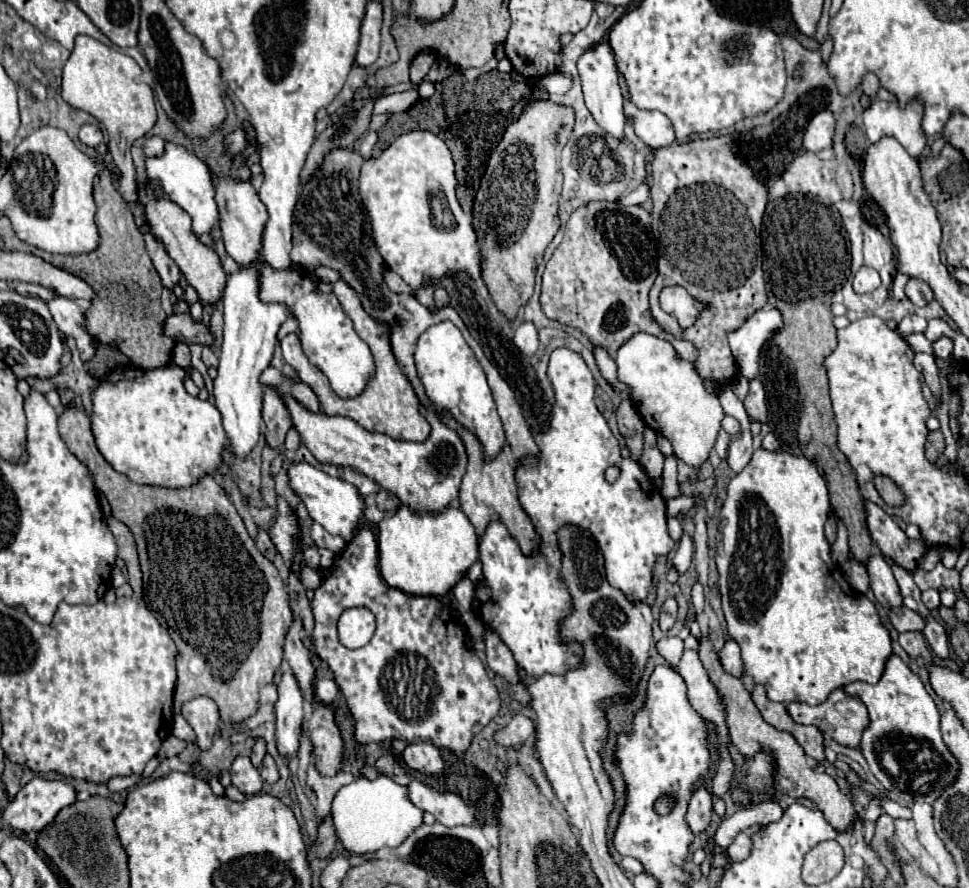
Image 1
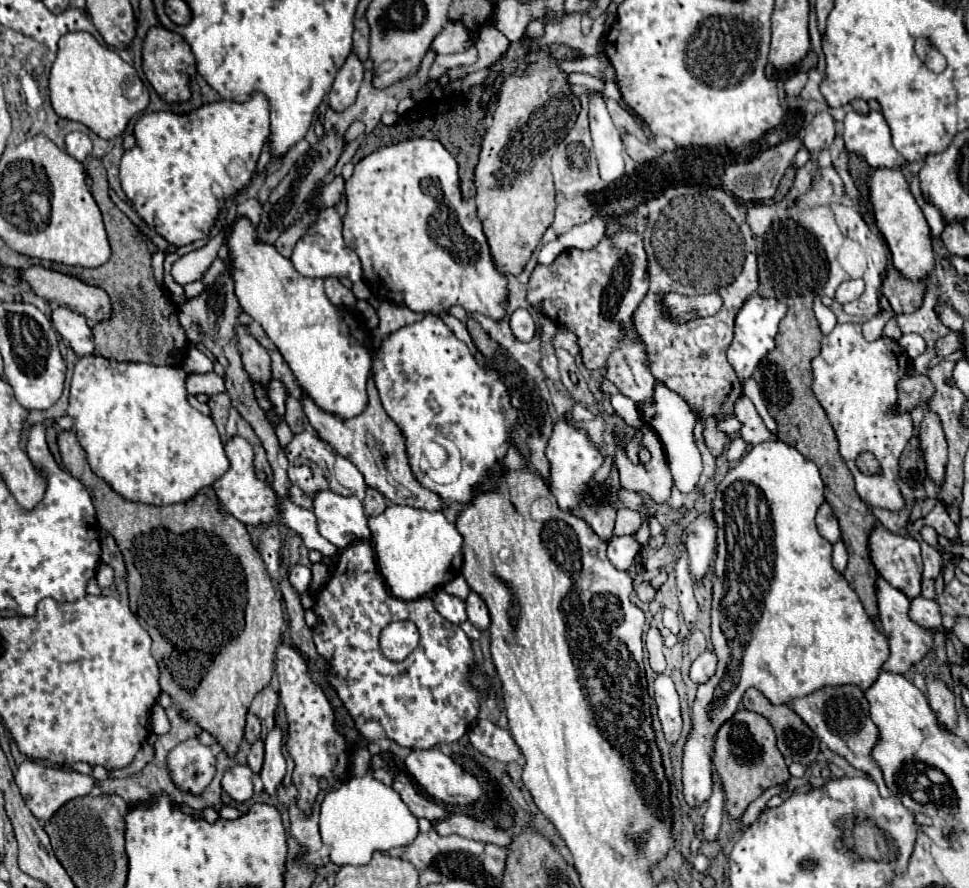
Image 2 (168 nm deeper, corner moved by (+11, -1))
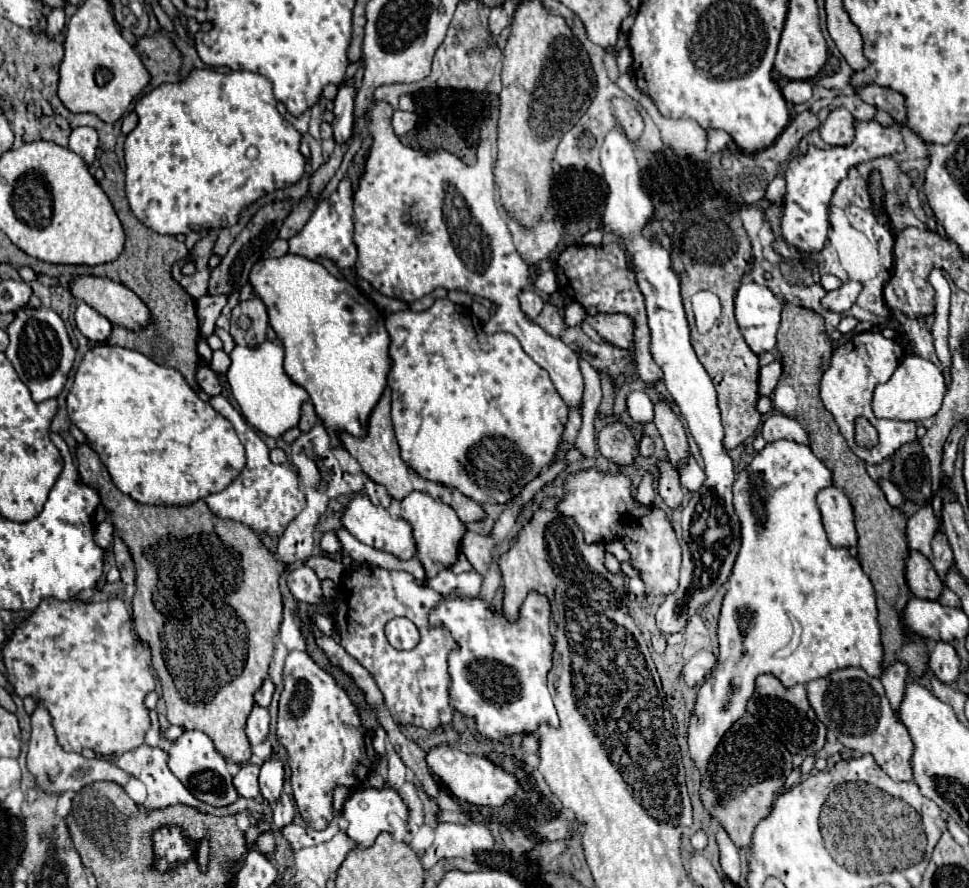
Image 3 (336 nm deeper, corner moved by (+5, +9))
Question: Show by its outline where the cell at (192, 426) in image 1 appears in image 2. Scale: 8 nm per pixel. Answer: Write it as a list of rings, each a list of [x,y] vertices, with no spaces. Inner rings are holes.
[[[83,357],[71,377],[67,415],[75,423],[75,435],[87,453],[97,477],[107,481],[119,495],[151,505],[171,505],[191,499],[201,487],[213,485],[227,471],[227,455],[219,431],[209,415],[187,403],[187,373],[183,367],[155,367],[147,363],[119,363],[105,357]]]

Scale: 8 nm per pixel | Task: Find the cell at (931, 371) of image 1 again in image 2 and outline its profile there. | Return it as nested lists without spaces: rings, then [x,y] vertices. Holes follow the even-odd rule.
[[[927,411],[919,427],[921,427],[919,441],[921,441],[921,449],[925,453],[927,473],[933,477],[935,483],[941,483],[943,471],[945,471],[945,461],[947,461],[947,441],[945,441],[943,429],[941,429],[941,419],[935,411]]]

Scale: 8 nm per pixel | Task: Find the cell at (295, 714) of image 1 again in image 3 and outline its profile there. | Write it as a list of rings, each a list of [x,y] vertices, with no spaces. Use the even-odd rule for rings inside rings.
[[[275,753],[261,767],[259,785],[261,785],[261,795],[267,803],[279,801],[281,791],[283,791],[283,767],[281,767],[281,761]]]

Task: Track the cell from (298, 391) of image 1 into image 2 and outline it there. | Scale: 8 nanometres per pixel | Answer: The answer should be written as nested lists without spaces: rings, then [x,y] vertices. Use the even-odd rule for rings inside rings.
[[[291,395],[285,399],[285,421],[293,433],[301,433],[307,429],[307,417],[303,413],[303,407],[301,407],[299,399],[295,399]]]

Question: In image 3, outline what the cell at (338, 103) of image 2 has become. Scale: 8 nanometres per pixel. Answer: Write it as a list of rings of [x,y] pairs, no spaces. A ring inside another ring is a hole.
[[[349,81],[345,87],[339,87],[339,93],[335,97],[335,121],[331,123],[333,127],[333,139],[335,143],[349,143],[351,133],[353,133],[353,101],[355,101],[355,91],[353,91],[353,81]]]

